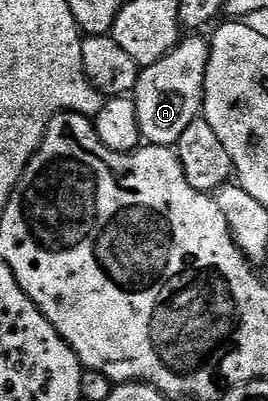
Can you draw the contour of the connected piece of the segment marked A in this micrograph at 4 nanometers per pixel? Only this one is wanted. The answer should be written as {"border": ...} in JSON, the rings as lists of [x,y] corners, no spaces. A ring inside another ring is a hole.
{"border":[[[204,37],[185,38],[162,61],[141,70],[134,92],[138,125],[141,136],[153,147],[175,148],[187,127],[201,118],[210,43],[200,38]]]}

